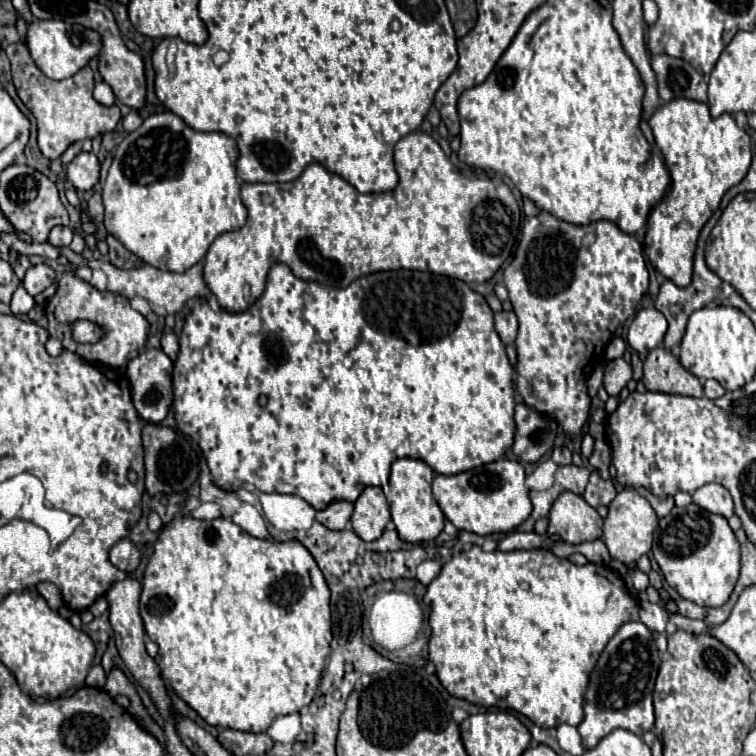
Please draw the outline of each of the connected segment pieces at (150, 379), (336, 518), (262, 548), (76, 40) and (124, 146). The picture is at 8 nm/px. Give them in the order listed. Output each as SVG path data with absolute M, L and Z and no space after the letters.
M157 348L143 350L137 358L133 358L127 364L127 376L131 382L133 404L145 422L153 422L153 424L161 422L171 408L171 402L173 402L171 370L173 370L173 362L169 360L169 356L163 350L157 350Z
M335 500L335 502L329 502L327 508L317 512L317 522L321 522L323 526L327 526L331 530L343 530L343 528L347 528L351 514L353 514L351 502Z
M177 518L171 524L167 524L155 542L153 554L149 558L145 578L141 582L141 618L145 622L147 636L157 642L159 652L155 656L155 662L161 668L161 674L165 680L169 680L171 688L211 726L223 726L233 730L245 730L245 732L265 732L271 722L277 716L299 712L303 706L307 706L315 690L319 686L319 678L325 666L325 656L331 652L331 612L329 612L329 588L327 582L311 554L307 554L307 548L301 542L287 540L287 542L275 542L275 540L261 540L249 536L245 530L241 530L233 520L227 518L215 518L215 520L193 520Z
M35 20L27 30L25 44L45 76L49 76L51 80L63 80L77 74L83 66L87 66L91 58L101 52L101 34L91 28L69 24L63 20Z
M165 110L143 120L143 124L129 132L113 154L113 164L103 182L105 228L129 252L137 254L143 262L169 272L185 272L195 266L211 242L225 232L245 226L247 208L239 198L239 182L235 162L239 148L235 140L221 132L197 132L189 128L177 114Z

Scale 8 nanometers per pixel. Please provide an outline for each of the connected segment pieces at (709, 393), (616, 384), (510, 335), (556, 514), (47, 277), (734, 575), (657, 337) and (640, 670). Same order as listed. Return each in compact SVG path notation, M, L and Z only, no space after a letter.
M705 380L705 396L707 398L711 398L711 400L715 400L715 398L721 398L723 394L725 394L725 390L723 390L723 386L717 382L717 380Z
M615 358L605 364L603 370L603 386L609 396L619 396L619 392L631 380L631 366L623 358Z
M497 312L495 314L495 328L497 334L501 336L501 340L505 344L515 344L515 336L517 336L517 316L513 312Z
M563 492L555 500L549 518L549 534L559 542L583 544L603 536L603 518L579 494Z
M37 264L37 266L31 266L23 278L23 286L25 290L31 294L31 296L37 296L41 294L47 286L53 284L53 280L57 278L55 270L47 264Z
M697 504L673 508L659 520L653 538L653 556L671 588L685 600L699 606L723 606L739 578L739 542L719 514L711 514Z
M641 308L629 326L629 346L637 352L649 352L661 346L667 332L667 320L657 308Z
M627 622L619 628L619 632L611 638L607 648L603 650L591 680L589 688L585 692L585 718L577 726L583 746L595 748L597 742L607 736L609 732L623 728L629 730L637 736L643 736L649 732L655 724L655 714L653 714L653 684L657 678L659 670L659 652L655 648L653 640L653 656L651 656L651 630L643 626L643 622Z

